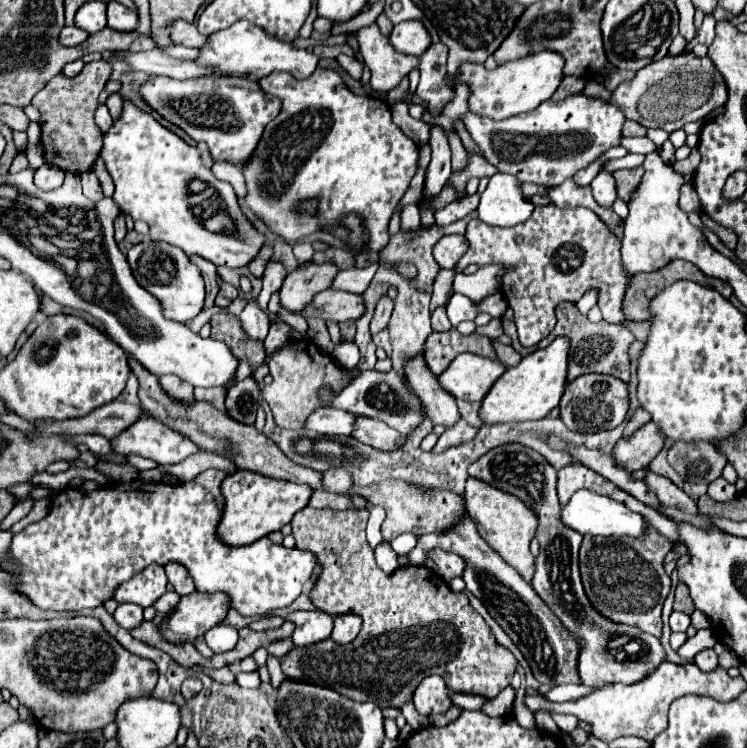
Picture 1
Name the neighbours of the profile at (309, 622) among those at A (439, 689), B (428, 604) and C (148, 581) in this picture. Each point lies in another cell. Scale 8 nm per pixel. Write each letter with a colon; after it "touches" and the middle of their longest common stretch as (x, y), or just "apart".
A: apart
B: touches (310, 644)
C: apart

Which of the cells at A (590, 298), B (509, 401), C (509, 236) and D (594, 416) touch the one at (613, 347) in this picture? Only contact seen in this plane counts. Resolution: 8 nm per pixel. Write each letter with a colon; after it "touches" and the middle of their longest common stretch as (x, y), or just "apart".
A: touches (579, 309)
B: touches (567, 353)
C: touches (556, 316)
D: touches (598, 373)

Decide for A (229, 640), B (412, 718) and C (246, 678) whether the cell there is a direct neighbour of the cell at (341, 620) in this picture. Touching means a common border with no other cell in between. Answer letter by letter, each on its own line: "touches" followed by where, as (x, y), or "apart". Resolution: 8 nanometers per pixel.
A: apart
B: apart
C: apart

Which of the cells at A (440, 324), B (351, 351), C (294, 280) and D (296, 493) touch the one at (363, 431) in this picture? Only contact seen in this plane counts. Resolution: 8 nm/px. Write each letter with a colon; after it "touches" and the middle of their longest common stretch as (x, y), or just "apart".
A: apart
B: apart
C: apart
D: apart

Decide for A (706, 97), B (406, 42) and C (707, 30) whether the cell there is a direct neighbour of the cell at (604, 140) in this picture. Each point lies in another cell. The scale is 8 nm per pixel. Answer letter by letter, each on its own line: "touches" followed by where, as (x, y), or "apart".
A: touches (619, 107)
B: apart
C: apart

